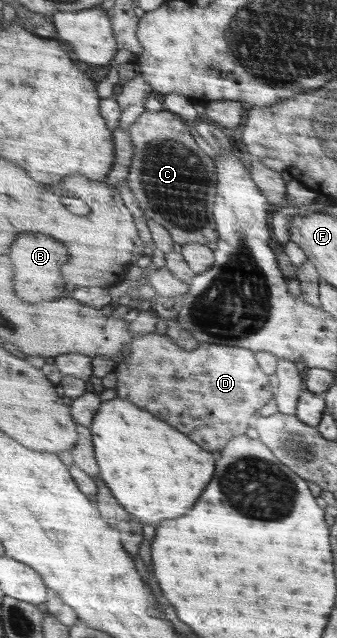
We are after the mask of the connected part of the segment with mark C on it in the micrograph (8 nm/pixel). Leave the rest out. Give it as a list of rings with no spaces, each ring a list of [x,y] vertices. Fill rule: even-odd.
[[[164,109],[153,113],[146,110],[130,128],[130,135],[136,154],[128,180],[148,219],[164,225],[182,246],[191,243],[215,246],[221,238],[215,219],[218,165],[198,145],[189,122]]]

